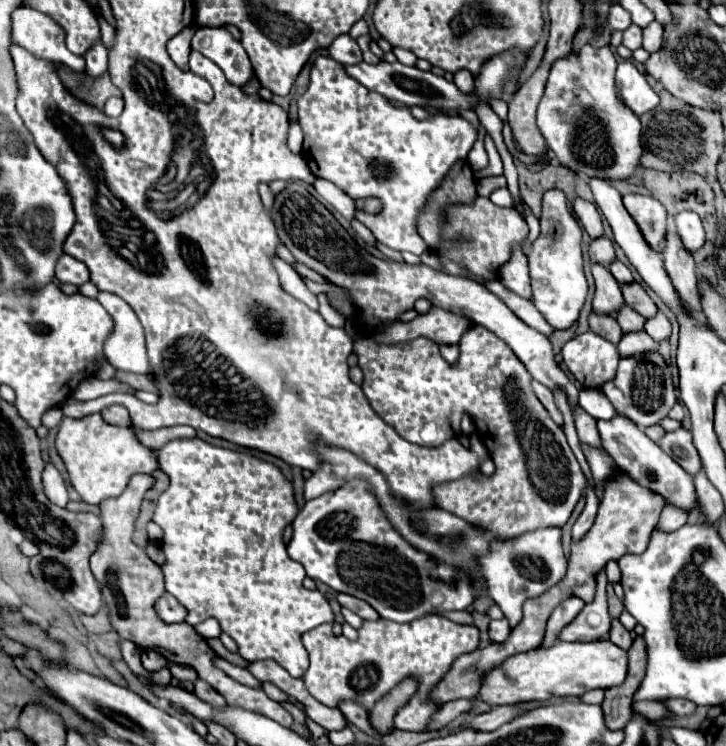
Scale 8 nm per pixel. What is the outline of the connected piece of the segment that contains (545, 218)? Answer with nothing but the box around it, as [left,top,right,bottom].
[528,190,588,330]

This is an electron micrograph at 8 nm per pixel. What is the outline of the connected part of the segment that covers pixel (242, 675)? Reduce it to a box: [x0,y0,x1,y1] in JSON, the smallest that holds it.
[216,658,262,690]

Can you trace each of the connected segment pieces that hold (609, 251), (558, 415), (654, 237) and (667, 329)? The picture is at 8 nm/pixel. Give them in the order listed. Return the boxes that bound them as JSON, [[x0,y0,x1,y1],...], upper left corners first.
[[588,236,616,266],[534,382,564,426],[624,194,668,250],[644,312,672,342]]

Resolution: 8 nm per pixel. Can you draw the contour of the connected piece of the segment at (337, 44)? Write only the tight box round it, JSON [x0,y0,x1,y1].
[328,34,362,64]

